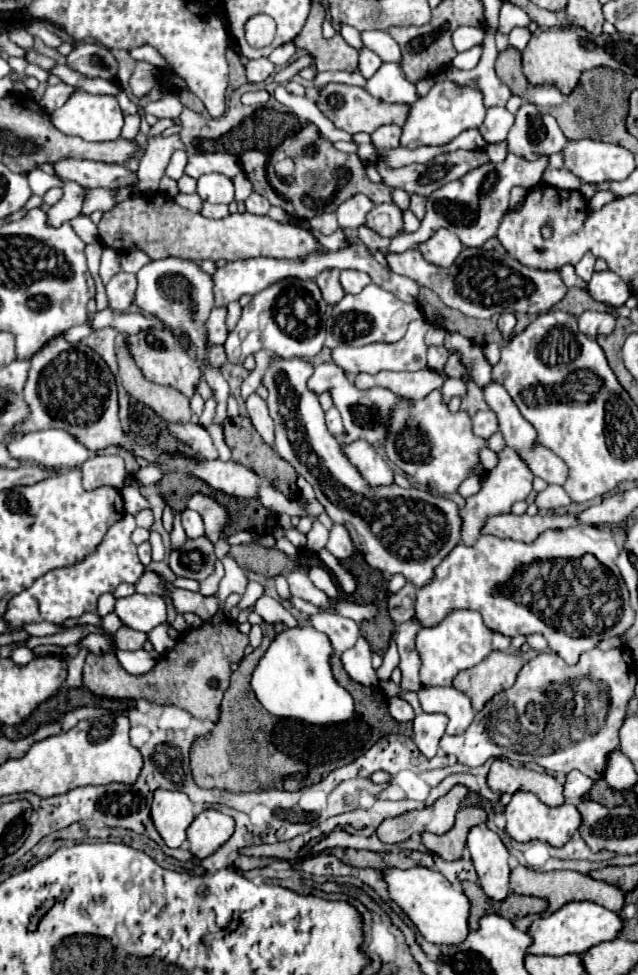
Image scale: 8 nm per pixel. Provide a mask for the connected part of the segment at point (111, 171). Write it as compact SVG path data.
M66 158L54 162L52 166L62 180L78 182L84 188L116 188L116 186L132 186L136 182L136 174L132 174L126 166L118 164Z

